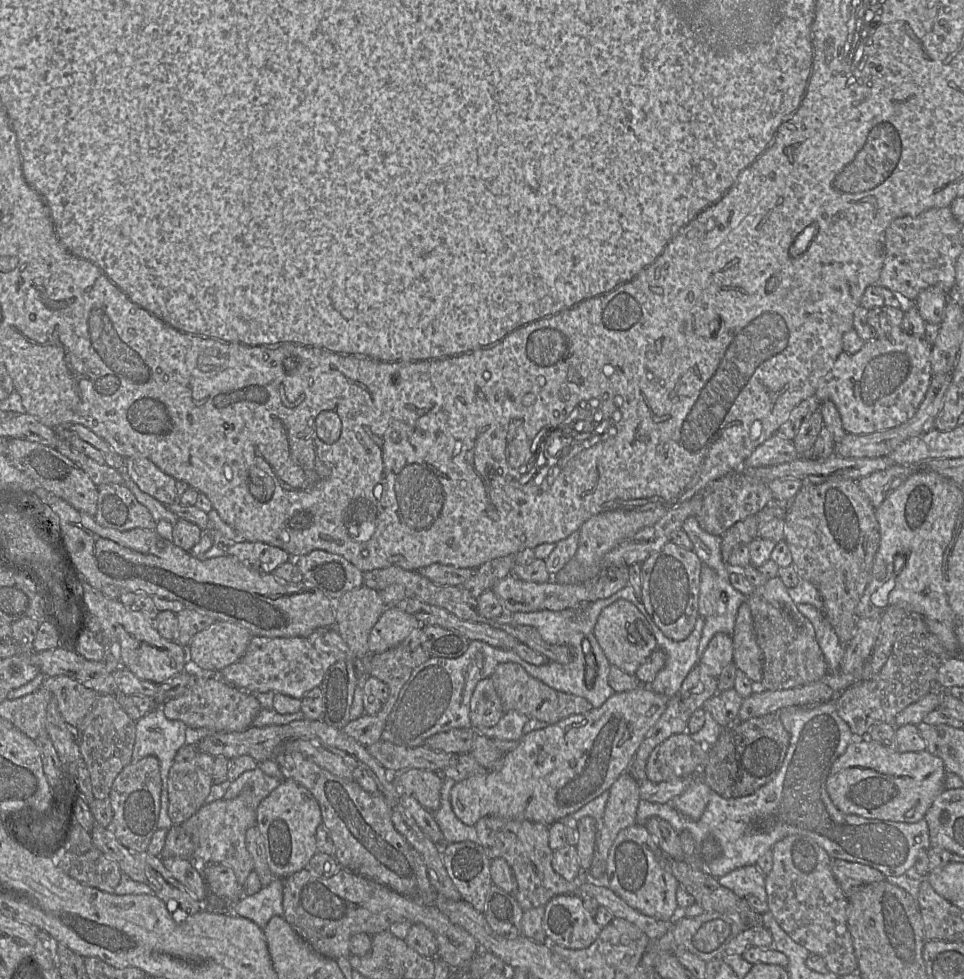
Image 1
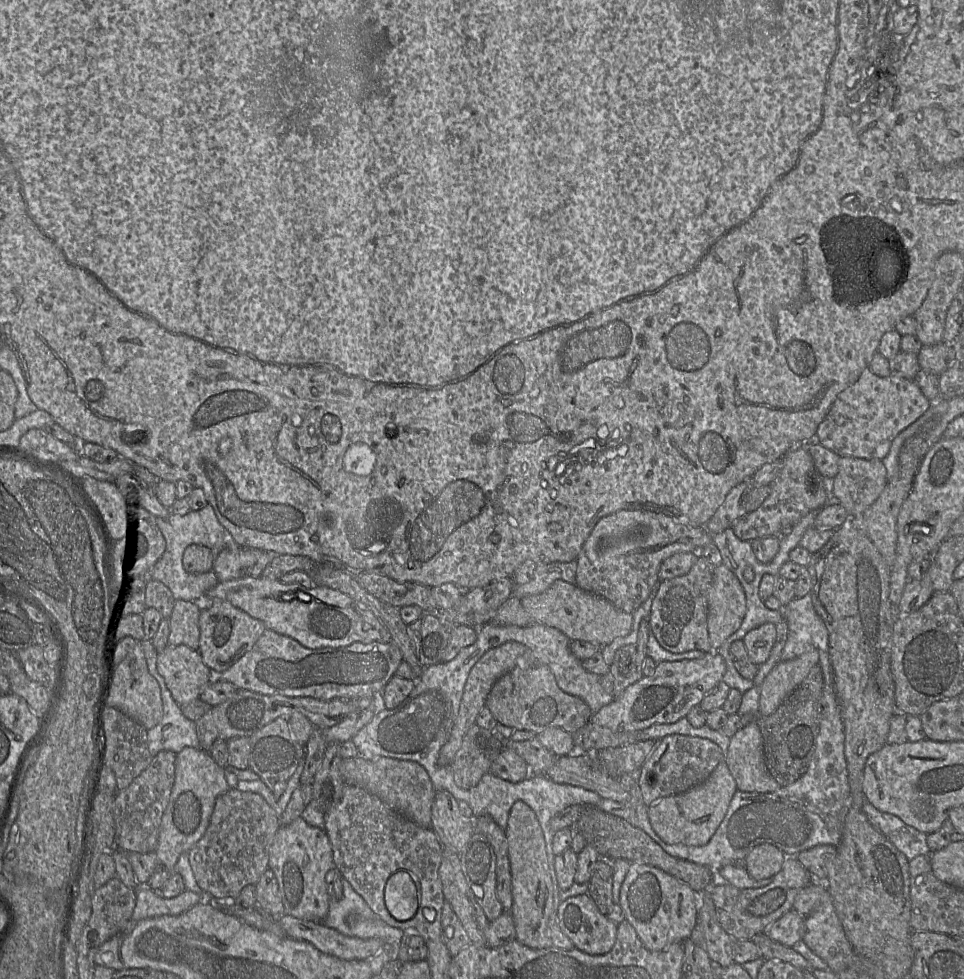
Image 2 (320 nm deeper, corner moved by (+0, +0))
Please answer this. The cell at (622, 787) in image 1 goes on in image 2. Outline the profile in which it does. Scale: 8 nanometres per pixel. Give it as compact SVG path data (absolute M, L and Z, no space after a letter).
M588 894L561 902L557 908L557 924L574 947L587 954L606 954L616 941L617 924L600 912Z

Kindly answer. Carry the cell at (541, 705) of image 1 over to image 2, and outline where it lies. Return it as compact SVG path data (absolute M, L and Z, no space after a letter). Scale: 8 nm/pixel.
M541 663L528 668L516 666L501 676L488 694L485 707L490 710L499 724L511 727L514 730L532 731L536 735L549 728L562 728L573 735L590 721L593 714L581 698L562 691L551 670Z

